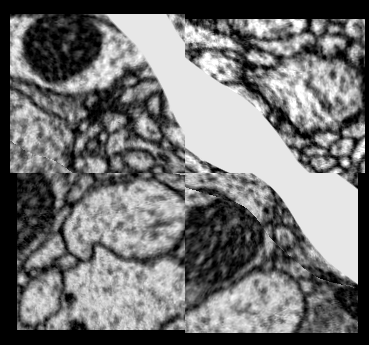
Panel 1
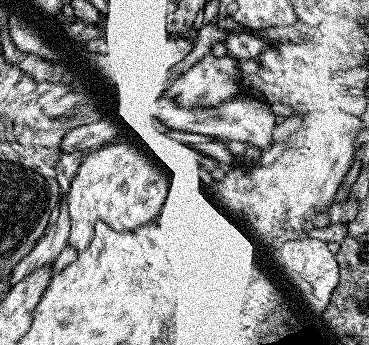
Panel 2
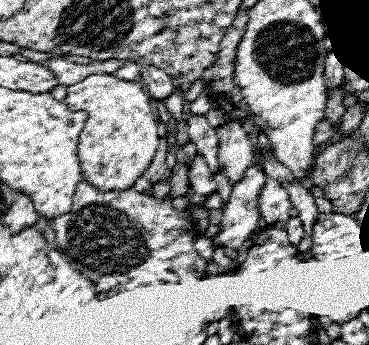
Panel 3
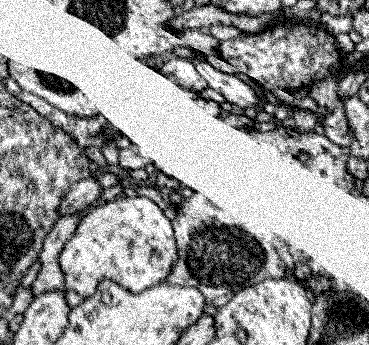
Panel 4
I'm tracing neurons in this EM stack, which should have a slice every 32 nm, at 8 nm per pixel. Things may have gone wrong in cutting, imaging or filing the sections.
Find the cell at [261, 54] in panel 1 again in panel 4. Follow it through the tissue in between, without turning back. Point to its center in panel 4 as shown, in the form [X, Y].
[221, 33]

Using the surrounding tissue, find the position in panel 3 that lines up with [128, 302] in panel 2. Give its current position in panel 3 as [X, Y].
[21, 143]

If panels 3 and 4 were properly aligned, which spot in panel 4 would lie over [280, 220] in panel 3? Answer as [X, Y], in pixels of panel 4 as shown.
[214, 44]

